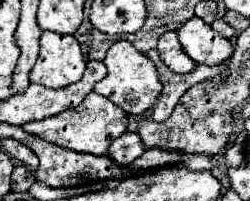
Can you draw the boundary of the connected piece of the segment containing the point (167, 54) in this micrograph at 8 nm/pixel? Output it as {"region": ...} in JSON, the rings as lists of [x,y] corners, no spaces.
{"region":[[[166,32],[162,34],[162,38],[158,40],[158,54],[160,54],[160,60],[174,72],[180,72],[180,74],[186,74],[190,70],[194,70],[196,62],[192,58],[188,58],[188,54],[184,54],[184,50],[180,48],[178,44],[178,38],[174,32]]]}

